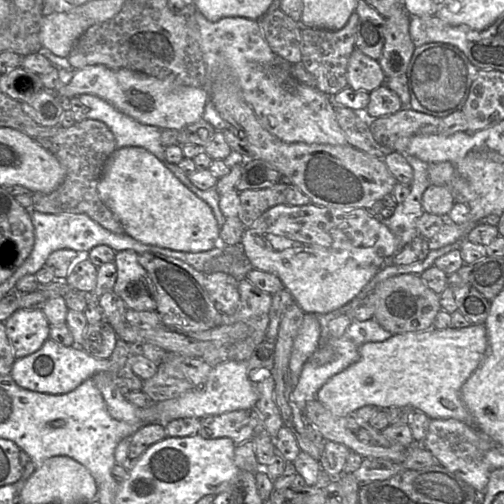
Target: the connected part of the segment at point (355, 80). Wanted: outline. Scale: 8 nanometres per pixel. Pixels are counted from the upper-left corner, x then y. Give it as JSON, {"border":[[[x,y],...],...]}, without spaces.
{"border":[[[354,48],[347,66],[348,86],[355,90],[371,92],[385,83],[386,76],[378,60]]]}

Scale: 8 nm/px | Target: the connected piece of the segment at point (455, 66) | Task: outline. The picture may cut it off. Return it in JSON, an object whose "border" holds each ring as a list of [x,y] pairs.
{"border":[[[432,42],[416,47],[405,72],[410,109],[443,118],[461,110],[479,69],[457,47]]]}

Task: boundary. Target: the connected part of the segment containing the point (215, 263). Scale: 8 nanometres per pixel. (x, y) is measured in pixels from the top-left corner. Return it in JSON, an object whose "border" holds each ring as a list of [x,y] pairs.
{"border":[[[240,243],[234,246],[222,245],[222,249],[218,256],[210,260],[211,274],[222,272],[233,276],[237,281],[246,279],[254,267]]]}

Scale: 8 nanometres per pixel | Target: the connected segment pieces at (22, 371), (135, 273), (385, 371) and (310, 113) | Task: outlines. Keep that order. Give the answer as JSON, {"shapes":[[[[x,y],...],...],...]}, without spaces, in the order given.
{"shapes":[[[[50,338],[33,354],[16,359],[10,375],[15,383],[27,390],[60,395],[75,390],[87,379],[102,372],[110,371],[110,359],[97,359],[86,353],[81,347],[63,346]]],[[[131,250],[116,252],[114,263],[117,268],[117,279],[113,292],[130,309],[156,311],[156,292],[147,271],[139,263],[138,256]]],[[[471,324],[461,329],[451,327],[437,330],[432,327],[425,331],[393,334],[383,342],[363,344],[359,350],[359,359],[331,377],[318,391],[316,399],[339,417],[353,415],[363,406],[375,406],[384,410],[407,406],[414,411],[425,413],[430,419],[453,418],[474,425],[472,416],[461,399],[461,388],[483,361],[487,346],[487,331],[484,324]]],[[[198,10],[189,16],[189,20],[206,64],[207,86],[213,79],[215,64],[219,70],[227,64],[238,80],[245,102],[271,134],[288,143],[347,144],[335,116],[332,96],[295,77],[292,64],[270,48],[258,20],[225,17],[211,22]]]]}

